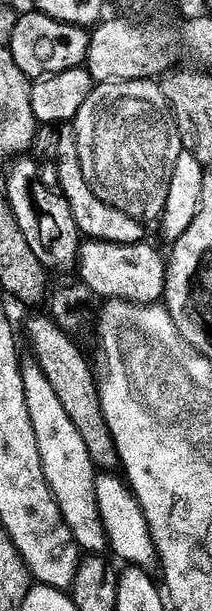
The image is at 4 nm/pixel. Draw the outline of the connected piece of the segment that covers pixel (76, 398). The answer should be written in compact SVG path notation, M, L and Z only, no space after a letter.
M51 317L32 318L28 322L28 342L32 345L32 350L36 353L34 362L40 366L50 382L50 387L54 388L58 400L61 401L62 408L66 408L70 420L82 434L86 448L96 468L104 472L112 472L120 466L120 457L116 451L116 445L112 439L110 428L100 411L100 395L98 393L98 380L94 375L94 370L88 367L88 362L84 359L84 354L75 346L74 338L64 332L58 324L52 321Z

